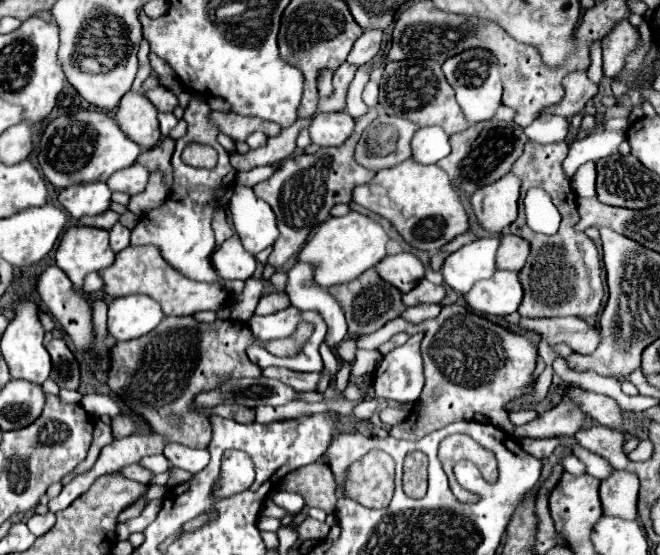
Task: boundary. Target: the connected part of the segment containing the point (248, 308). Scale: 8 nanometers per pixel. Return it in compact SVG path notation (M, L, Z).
M248 278L242 296L234 304L230 304L230 318L246 322L254 314L254 308L258 304L260 296L262 296L262 290L264 290L264 282L262 280Z

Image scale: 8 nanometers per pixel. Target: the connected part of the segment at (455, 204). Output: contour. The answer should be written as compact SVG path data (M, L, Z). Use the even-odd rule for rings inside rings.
M408 158L398 166L378 170L372 182L354 188L352 200L386 218L398 230L398 234L416 250L440 250L452 238L468 230L468 214L460 204L458 192L448 182L448 174L436 164L422 166Z

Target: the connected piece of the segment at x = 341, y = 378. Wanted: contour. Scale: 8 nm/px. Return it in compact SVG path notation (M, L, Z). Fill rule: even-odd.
M344 363L336 376L336 389L338 392L343 393L346 388L347 381L350 376L350 372L352 369L352 363Z

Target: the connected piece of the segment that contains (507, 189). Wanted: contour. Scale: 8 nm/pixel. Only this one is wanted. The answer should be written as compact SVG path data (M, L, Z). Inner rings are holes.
M512 172L498 182L476 190L470 204L478 224L490 234L504 232L518 216L518 196L520 180Z

